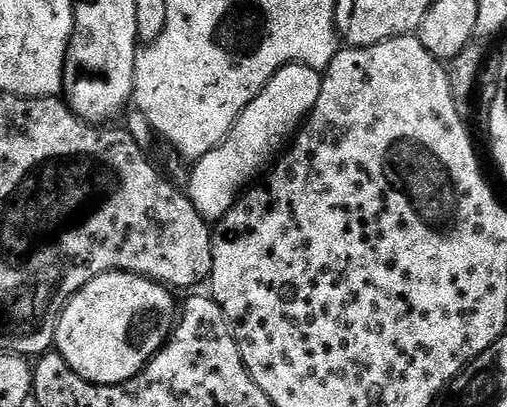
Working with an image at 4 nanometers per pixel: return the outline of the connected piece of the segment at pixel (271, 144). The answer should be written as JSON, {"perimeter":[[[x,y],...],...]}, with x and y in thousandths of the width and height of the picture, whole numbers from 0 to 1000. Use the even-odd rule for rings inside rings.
{"perimeter":[[[586,157],[564,160],[538,184],[538,194],[531,194],[531,204],[523,204],[515,233],[507,233],[507,243],[499,243],[499,253],[483,263],[483,273],[464,295],[456,329],[420,371],[412,371],[383,398],[385,418],[379,420],[369,455],[365,452],[365,472],[381,509],[389,509],[389,518],[410,548],[434,543],[462,509],[481,467],[552,383],[554,369],[580,339],[586,319],[617,273],[625,233],[633,233],[635,201],[637,184],[627,170]]]}

